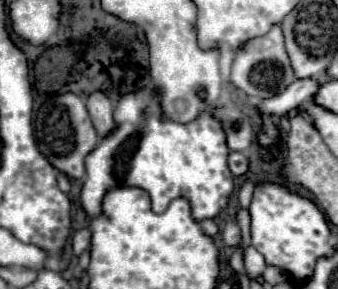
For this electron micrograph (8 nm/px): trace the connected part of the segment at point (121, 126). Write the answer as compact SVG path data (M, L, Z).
M146 89L146 91L136 91L136 93L130 93L130 95L124 95L124 97L118 101L118 105L116 105L114 121L116 121L116 129L114 129L108 137L102 137L100 143L98 143L98 147L86 157L86 181L84 181L84 187L82 187L82 205L84 205L84 209L86 209L86 213L88 213L90 217L96 217L96 213L100 213L100 201L102 201L104 193L106 193L108 189L116 187L116 185L132 185L132 187L140 187L140 189L148 191L148 195L150 195L150 199L152 199L152 211L156 211L156 213L162 213L162 211L168 207L168 203L170 203L172 199L176 199L176 197L186 197L186 199L190 201L190 205L192 205L192 215L194 215L198 221L202 221L202 219L206 219L206 217L216 217L216 215L226 207L228 197L230 197L232 187L234 187L234 185L232 185L232 173L230 173L228 163L226 163L230 149L226 147L224 131L220 129L220 125L216 125L216 121L212 121L212 115L210 115L208 111L202 113L196 121L184 123L184 125L182 125L182 123L174 123L174 121L162 121L162 119L160 119L160 97L158 97L158 93L156 93L154 89Z

